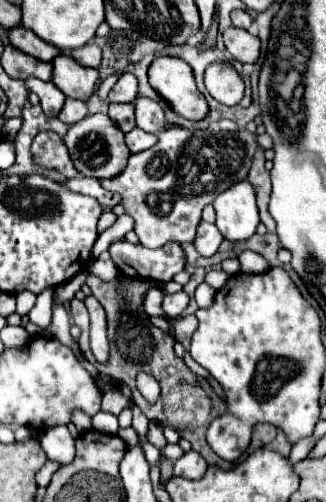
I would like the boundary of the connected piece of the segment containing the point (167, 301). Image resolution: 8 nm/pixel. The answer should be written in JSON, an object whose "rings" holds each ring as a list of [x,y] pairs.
{"rings":[[[184,292],[172,294],[172,296],[164,296],[162,300],[162,310],[168,318],[176,318],[178,314],[184,312],[184,308],[188,306],[188,296]]]}

